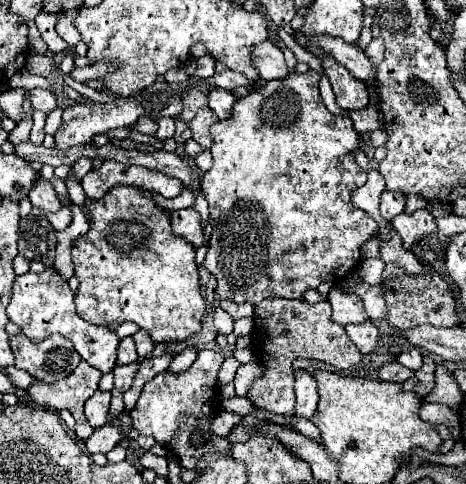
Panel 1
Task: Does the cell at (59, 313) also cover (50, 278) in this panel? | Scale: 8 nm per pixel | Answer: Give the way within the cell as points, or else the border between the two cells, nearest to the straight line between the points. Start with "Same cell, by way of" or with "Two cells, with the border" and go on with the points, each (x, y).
Same cell, by way of (53, 295)

